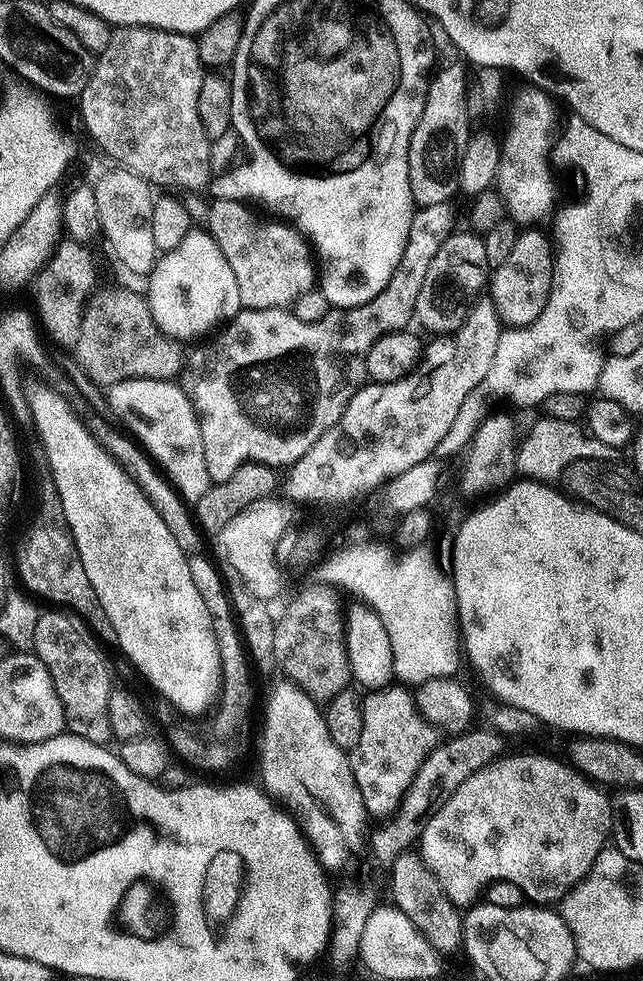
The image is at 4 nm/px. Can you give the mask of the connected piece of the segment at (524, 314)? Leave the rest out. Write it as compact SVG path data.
M536 226L525 227L517 235L506 262L502 262L502 266L491 269L490 272L490 298L494 302L496 312L505 325L513 324L516 330L529 327L544 312L552 289L554 244L538 229Z

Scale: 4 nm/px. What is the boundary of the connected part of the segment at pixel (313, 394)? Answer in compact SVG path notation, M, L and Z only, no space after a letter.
M451 203L425 204L413 211L412 221L410 222L410 234L406 234L406 250L402 254L402 258L398 262L394 274L390 274L390 282L386 282L384 289L370 302L366 302L362 306L354 306L353 308L328 311L326 316L319 319L318 322L299 321L295 317L294 312L288 308L250 308L241 310L234 319L223 325L207 341L209 344L205 348L200 348L193 356L191 353L187 357L186 376L188 372L188 384L186 383L186 391L191 399L193 408L196 409L197 416L200 418L206 467L209 470L209 476L213 484L226 482L226 478L230 478L230 474L234 474L234 470L238 470L238 466L242 466L243 464L269 464L277 470L283 469L285 466L294 465L304 457L306 450L310 450L310 446L314 446L314 442L318 442L318 438L322 438L322 434L326 434L326 430L330 430L339 422L346 410L346 406L350 402L350 398L354 398L356 391L363 388L366 383L364 359L370 350L370 346L374 346L374 342L378 342L378 338L382 338L391 332L405 331L413 323L416 315L416 303L418 302L418 290L422 290L422 282L426 282L426 274L430 270L430 262L434 262L434 254L438 254L438 246L442 246L444 239L454 230L452 207Z

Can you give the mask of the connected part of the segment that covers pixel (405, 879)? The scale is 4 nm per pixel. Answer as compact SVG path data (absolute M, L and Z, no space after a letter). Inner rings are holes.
M415 851L404 852L390 865L387 872L388 892L392 895L391 903L394 907L402 910L410 922L414 922L418 934L422 934L422 938L426 938L426 942L430 942L436 952L449 954L455 948L457 951L464 936L461 909L452 904L450 898L446 898L442 886L438 886L438 878L430 874L421 856Z

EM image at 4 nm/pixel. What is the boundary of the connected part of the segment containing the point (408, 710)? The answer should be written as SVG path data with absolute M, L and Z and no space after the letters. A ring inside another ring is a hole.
M396 682L389 684L386 688L371 689L363 697L360 710L362 735L358 738L358 746L350 753L354 782L358 788L358 794L362 794L365 813L369 817L387 818L399 806L410 782L414 782L414 774L418 774L418 766L422 766L422 762L426 762L426 758L435 750L438 743L438 737L436 737L438 729L419 712L413 693Z

